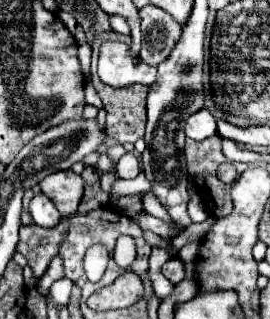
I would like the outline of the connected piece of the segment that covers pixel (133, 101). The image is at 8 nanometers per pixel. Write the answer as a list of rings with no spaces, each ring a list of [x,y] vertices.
[[[115,31],[103,32],[96,36],[92,45],[92,57],[91,57],[91,83],[94,83],[98,95],[102,97],[102,103],[106,107],[106,127],[108,127],[108,135],[114,137],[116,141],[120,143],[134,143],[136,139],[142,139],[144,137],[144,127],[146,127],[146,93],[148,93],[148,87],[146,85],[128,85],[128,87],[120,87],[120,89],[114,89],[106,83],[100,81],[98,76],[98,59],[100,53],[100,47],[105,40],[120,41],[131,45],[132,37],[124,36],[116,33]]]

